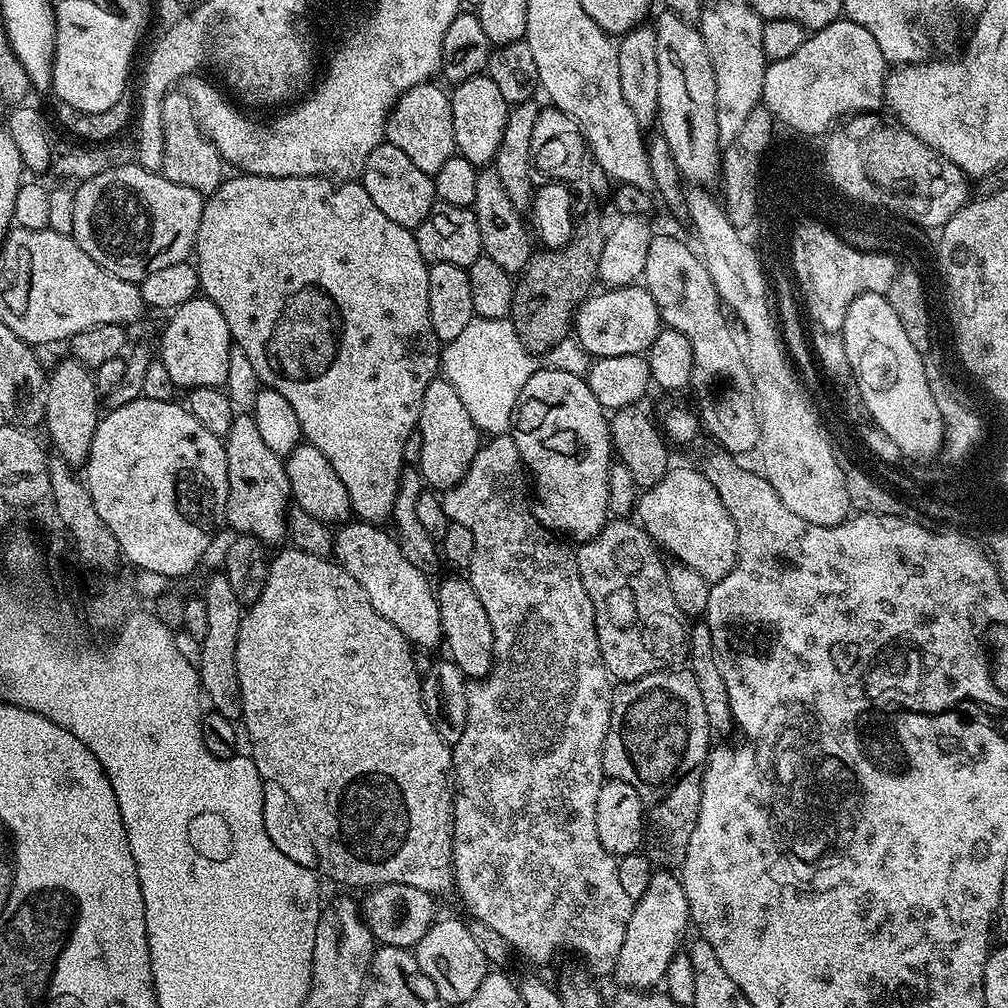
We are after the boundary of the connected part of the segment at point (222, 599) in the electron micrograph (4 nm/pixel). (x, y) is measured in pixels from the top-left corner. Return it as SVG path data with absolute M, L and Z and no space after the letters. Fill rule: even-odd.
M212 574L202 592L206 602L207 629L206 638L198 641L200 660L200 687L203 695L210 703L211 711L222 714L226 719L236 722L242 716L242 698L238 686L238 666L236 665L236 647L238 646L238 630L242 605L240 599L230 586L230 582L222 574Z

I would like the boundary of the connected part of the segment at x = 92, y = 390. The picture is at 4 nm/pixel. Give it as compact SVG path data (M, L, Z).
M65 358L56 369L46 376L44 394L43 427L48 427L55 455L60 456L73 468L80 470L88 463L90 442L94 442L94 430L100 425L102 404L98 401L96 382L93 373L82 362Z

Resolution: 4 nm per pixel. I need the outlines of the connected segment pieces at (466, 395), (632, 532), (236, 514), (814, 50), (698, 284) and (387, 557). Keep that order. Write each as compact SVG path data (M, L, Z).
M474 318L458 338L447 341L440 354L443 379L458 390L466 414L481 433L489 437L505 435L516 414L518 394L538 367L537 357L522 346L508 318Z
M614 518L604 525L599 536L583 541L579 548L576 552L579 577L582 578L586 594L594 606L599 654L609 677L624 683L645 677L646 674L681 667L688 655L690 624L688 617L675 601L674 594L671 593L669 578L666 577L667 565L665 561L662 562L661 553L648 536L648 532L635 521Z
M251 414L233 415L224 449L228 463L227 527L241 536L255 536L265 545L279 545L288 530L286 513L292 500L284 460L262 442L256 418Z
M841 18L805 35L794 54L769 63L762 82L762 104L768 112L776 109L796 128L815 131L849 109L862 108L867 114L875 113L876 107L885 103L884 85L889 71L889 61L878 50L878 42L874 42L870 30Z
M664 236L661 240L659 237L658 242L646 250L642 284L654 298L661 321L690 338L690 350L694 350L690 393L696 399L694 411L703 431L709 432L725 452L741 454L751 448L753 451L760 443L754 386L749 385L748 373L742 355L737 352L737 341L729 328L729 318L721 305L714 278L689 244L683 244L676 236Z
M352 520L333 535L333 557L338 565L365 590L370 604L388 622L393 622L415 647L432 648L441 643L441 612L431 579L403 557L395 537L381 525Z

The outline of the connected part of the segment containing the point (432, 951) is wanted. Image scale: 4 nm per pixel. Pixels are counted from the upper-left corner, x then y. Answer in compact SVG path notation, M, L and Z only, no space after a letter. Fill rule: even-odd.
M437 919L422 936L422 942L416 944L414 958L418 966L422 966L422 974L434 982L434 990L438 990L445 1005L467 1005L478 986L482 986L482 978L486 978L490 971L486 954L482 954L482 946L478 946L474 934L470 934L468 924L460 920Z

